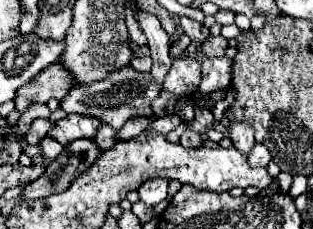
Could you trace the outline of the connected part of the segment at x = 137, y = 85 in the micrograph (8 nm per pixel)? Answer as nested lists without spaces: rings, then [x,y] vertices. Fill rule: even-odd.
[[[125,66],[121,70],[111,72],[101,82],[91,82],[91,84],[71,88],[69,94],[61,102],[61,108],[67,114],[75,112],[75,114],[85,114],[85,116],[95,116],[103,124],[109,124],[113,130],[121,130],[123,124],[129,118],[133,118],[135,114],[139,114],[143,118],[151,118],[153,116],[151,102],[159,96],[159,92],[161,92],[161,88],[155,86],[155,82],[151,82],[149,72],[137,72],[135,68]]]

